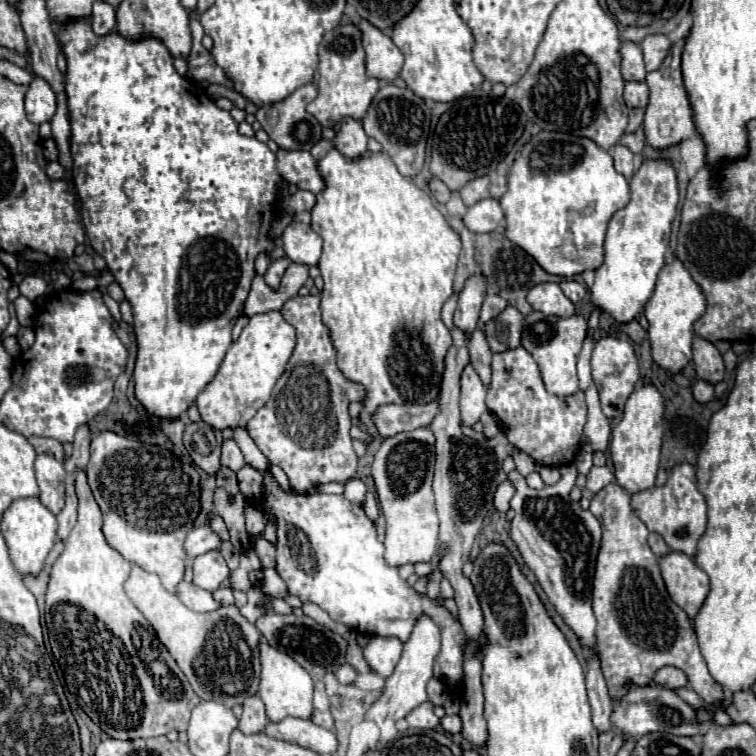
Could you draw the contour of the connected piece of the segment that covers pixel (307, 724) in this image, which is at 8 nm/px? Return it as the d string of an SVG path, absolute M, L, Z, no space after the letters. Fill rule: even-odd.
M285 717L279 723L267 723L263 729L265 735L281 741L291 741L301 747L309 747L321 755L331 755L337 749L337 739L331 731L315 725L311 719Z

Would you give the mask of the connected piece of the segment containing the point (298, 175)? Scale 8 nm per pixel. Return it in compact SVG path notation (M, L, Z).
M279 149L277 171L285 181L297 185L297 189L307 189L317 193L325 187L323 179L317 175L317 161L307 151Z

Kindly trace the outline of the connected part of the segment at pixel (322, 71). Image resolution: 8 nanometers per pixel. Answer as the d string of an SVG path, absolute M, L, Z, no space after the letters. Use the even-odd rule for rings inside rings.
M337 25L323 35L319 45L319 95L307 107L307 111L323 125L335 127L343 117L363 119L371 99L379 91L379 81L365 75L365 51L361 45L361 31L357 25Z

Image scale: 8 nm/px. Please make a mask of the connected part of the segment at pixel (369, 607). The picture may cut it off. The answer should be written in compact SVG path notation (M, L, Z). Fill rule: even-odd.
M263 471L263 495L257 507L265 513L267 523L277 523L277 573L287 583L289 593L301 601L311 601L331 615L331 619L365 635L391 635L405 641L419 615L429 615L441 627L441 653L437 655L435 675L447 689L459 689L463 679L465 635L445 607L435 605L425 595L417 595L397 573L383 561L383 543L379 543L373 521L361 505L347 501L343 495L317 491L317 483L307 491L283 491L269 471Z

